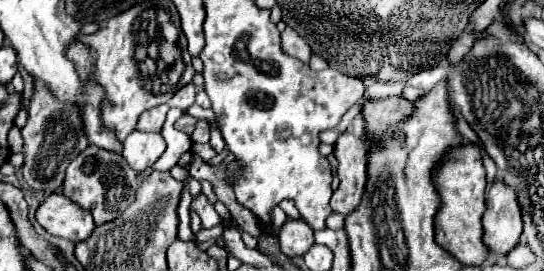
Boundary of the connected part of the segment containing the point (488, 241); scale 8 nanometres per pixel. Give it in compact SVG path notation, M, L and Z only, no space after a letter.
M497 179L485 197L485 205L483 245L489 255L507 255L519 243L519 235L523 231L515 191Z

